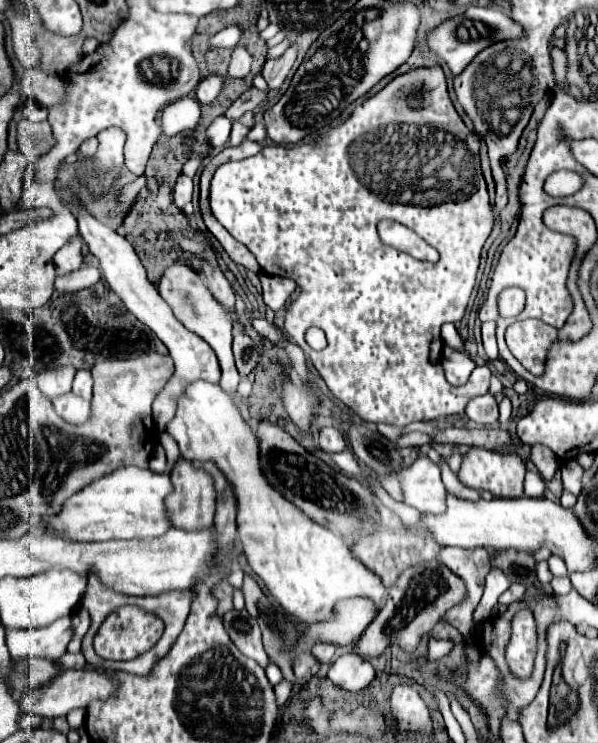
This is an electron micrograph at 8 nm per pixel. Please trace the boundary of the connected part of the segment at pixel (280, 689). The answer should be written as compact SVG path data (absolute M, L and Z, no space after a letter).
M281 680L281 682L275 686L275 696L277 696L277 704L279 704L279 706L283 706L283 704L287 702L291 690L293 690L293 684L287 682L287 680Z

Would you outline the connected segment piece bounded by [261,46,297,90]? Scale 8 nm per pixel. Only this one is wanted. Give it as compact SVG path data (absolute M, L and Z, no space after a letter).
M291 46L283 56L267 60L267 64L265 64L265 68L263 68L261 74L263 74L263 78L265 78L265 82L269 84L271 90L279 90L281 88L281 84L287 78L289 70L291 70L291 66L295 62L295 58L297 58L297 48Z

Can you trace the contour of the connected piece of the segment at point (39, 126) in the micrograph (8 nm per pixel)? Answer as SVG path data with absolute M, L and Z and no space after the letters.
M21 120L19 122L19 150L29 158L41 158L55 146L55 138L51 134L49 122L31 122Z

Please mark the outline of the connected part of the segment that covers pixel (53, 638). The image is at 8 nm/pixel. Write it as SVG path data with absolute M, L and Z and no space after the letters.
M71 616L59 618L43 628L7 630L7 648L13 660L23 658L61 658L73 638Z

